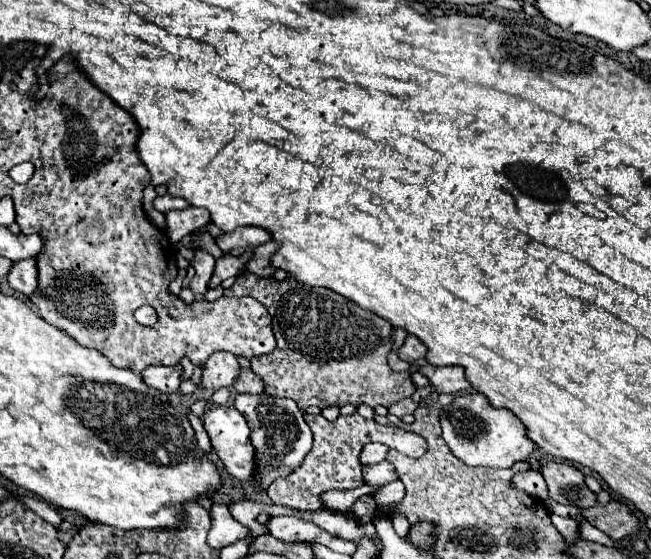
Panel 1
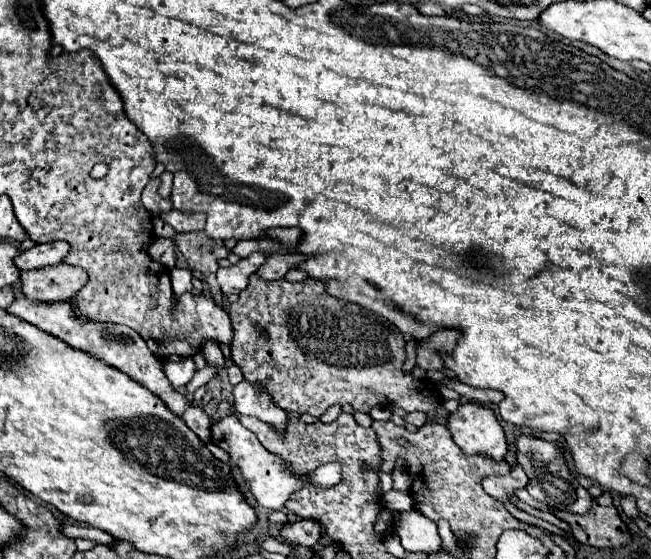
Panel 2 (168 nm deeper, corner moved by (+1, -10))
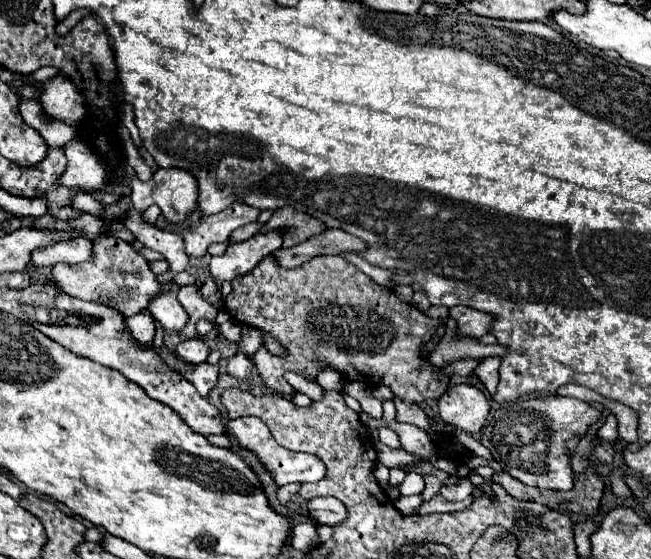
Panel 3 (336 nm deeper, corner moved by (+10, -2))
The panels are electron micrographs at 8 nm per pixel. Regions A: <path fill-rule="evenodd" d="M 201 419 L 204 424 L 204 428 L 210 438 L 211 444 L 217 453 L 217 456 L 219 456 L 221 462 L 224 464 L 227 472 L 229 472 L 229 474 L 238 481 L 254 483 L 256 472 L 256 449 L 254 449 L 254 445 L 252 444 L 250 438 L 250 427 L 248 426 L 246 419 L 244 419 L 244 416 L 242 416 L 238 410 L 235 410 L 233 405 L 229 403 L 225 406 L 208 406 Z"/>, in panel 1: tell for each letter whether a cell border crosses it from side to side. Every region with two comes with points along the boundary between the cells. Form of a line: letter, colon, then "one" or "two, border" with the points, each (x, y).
A: one

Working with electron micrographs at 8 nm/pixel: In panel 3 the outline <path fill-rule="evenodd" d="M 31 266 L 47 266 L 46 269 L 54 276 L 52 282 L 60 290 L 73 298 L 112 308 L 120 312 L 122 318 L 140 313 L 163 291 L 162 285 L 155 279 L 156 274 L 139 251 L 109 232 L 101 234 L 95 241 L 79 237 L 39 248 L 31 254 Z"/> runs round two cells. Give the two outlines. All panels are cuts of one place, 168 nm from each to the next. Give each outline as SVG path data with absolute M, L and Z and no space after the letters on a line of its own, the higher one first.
M106 232L93 241L93 249L95 257L88 263L59 263L51 267L49 272L54 276L52 282L69 296L112 308L120 312L122 318L140 313L150 305L152 299L161 295L163 287L155 279L156 274L133 246Z
M75 238L64 243L53 244L52 247L39 248L31 254L31 266L47 266L46 269L54 267L59 263L80 264L88 263L95 257L93 241L88 238Z

